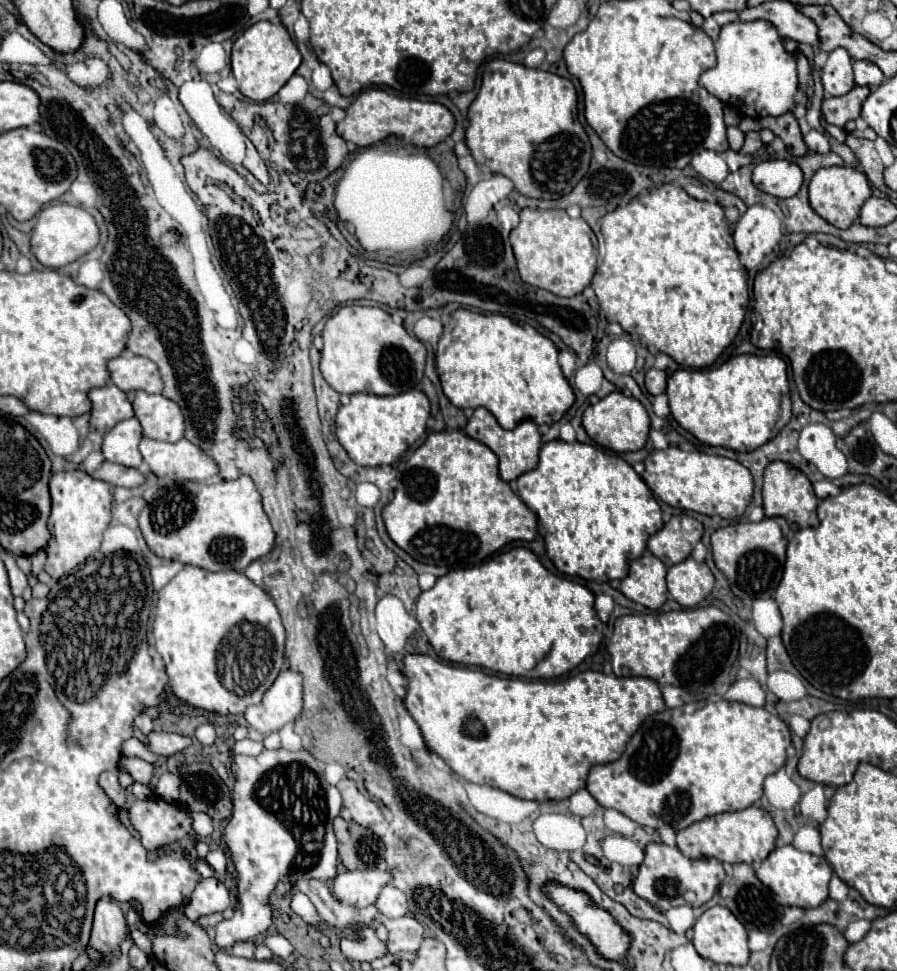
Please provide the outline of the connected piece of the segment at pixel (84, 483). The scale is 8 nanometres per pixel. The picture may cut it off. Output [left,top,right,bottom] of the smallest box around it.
[46,471,112,579]

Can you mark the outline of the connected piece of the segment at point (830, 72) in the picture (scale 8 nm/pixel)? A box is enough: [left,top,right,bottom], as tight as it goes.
[822,49,854,95]

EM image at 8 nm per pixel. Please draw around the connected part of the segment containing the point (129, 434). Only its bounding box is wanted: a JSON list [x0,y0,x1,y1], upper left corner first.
[102,417,142,467]

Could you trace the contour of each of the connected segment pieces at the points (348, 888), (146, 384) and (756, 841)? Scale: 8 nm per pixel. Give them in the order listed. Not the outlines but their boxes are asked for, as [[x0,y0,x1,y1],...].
[[334,869,392,907],[108,357,164,393],[676,807,776,863]]

